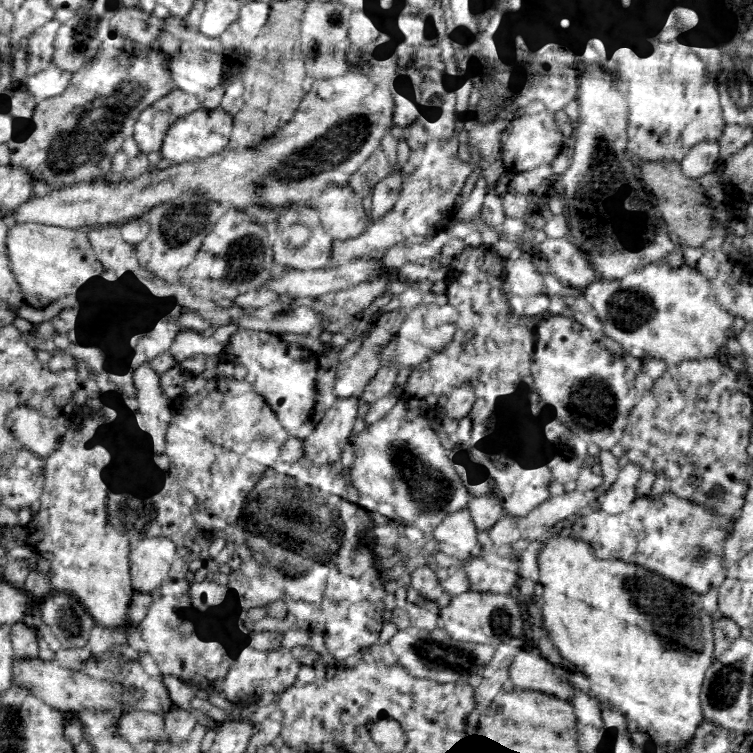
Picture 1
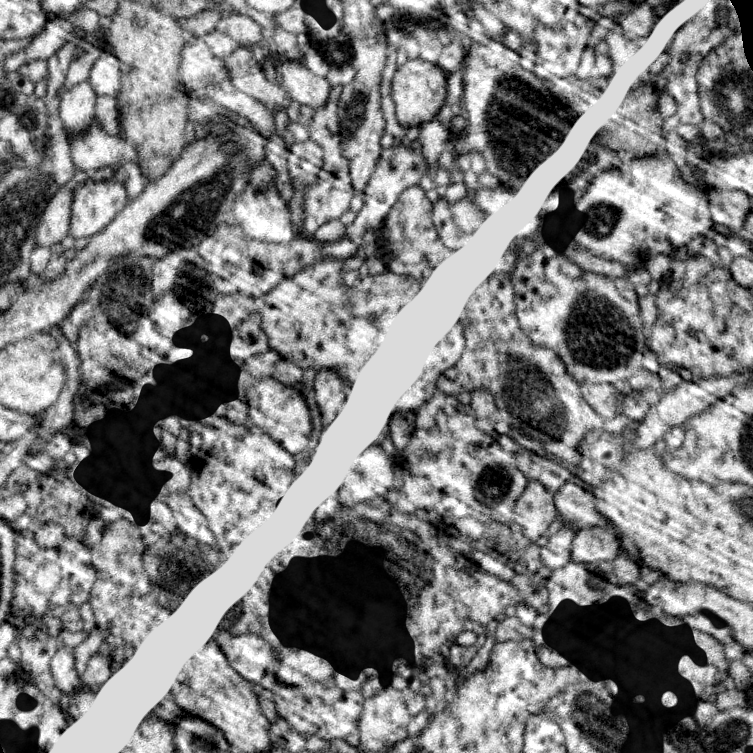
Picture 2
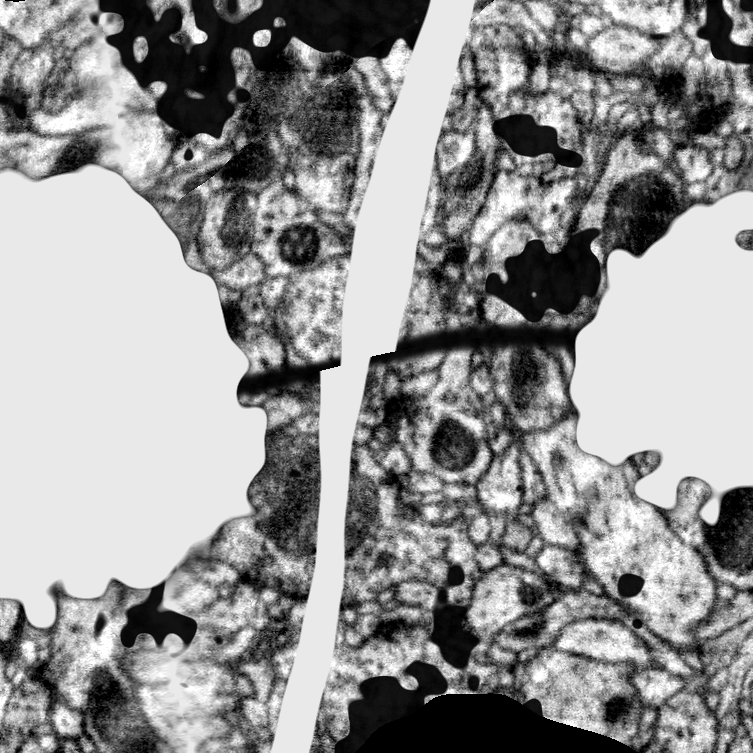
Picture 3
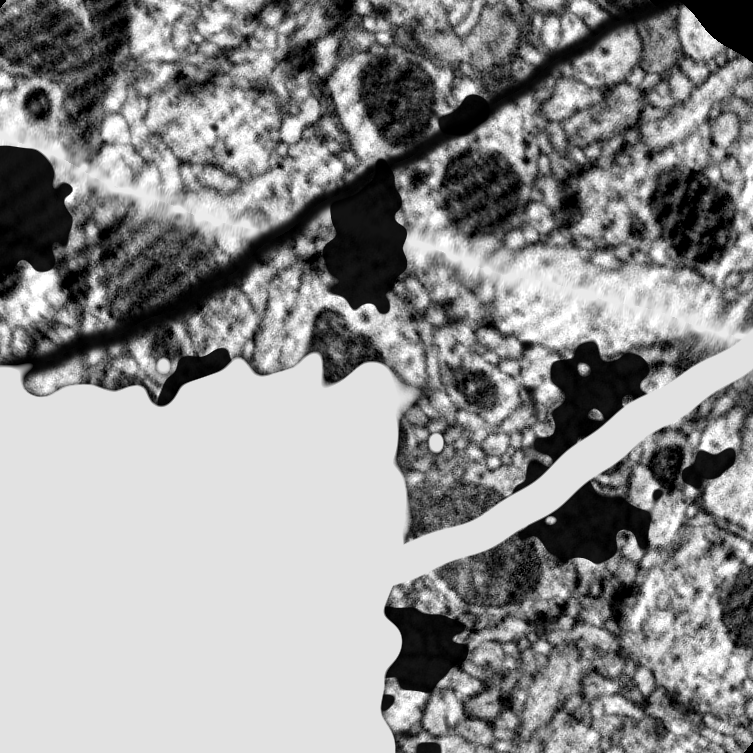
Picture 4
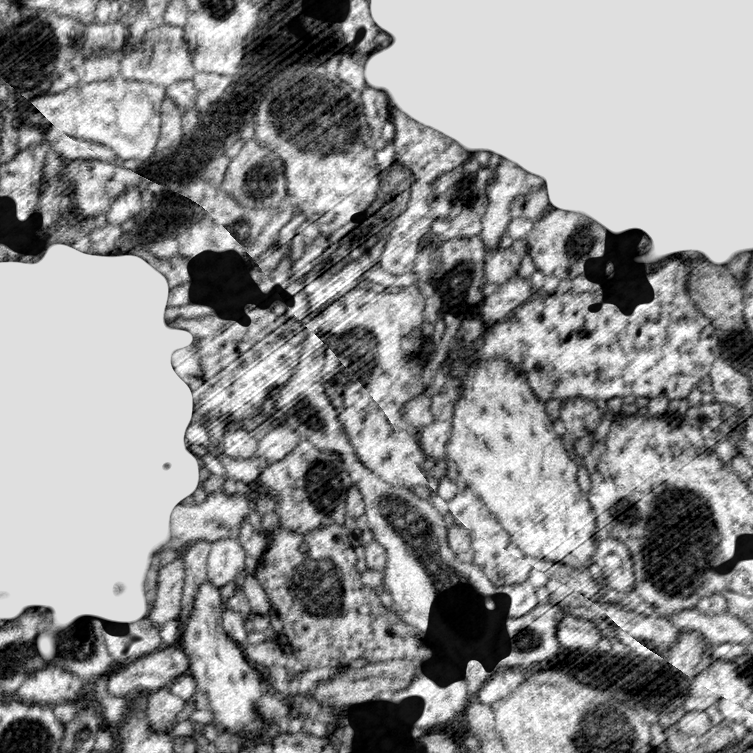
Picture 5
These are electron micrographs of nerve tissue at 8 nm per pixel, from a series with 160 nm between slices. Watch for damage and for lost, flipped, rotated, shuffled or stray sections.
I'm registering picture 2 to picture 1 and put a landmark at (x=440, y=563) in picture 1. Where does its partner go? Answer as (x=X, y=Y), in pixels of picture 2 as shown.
(x=527, y=547)

